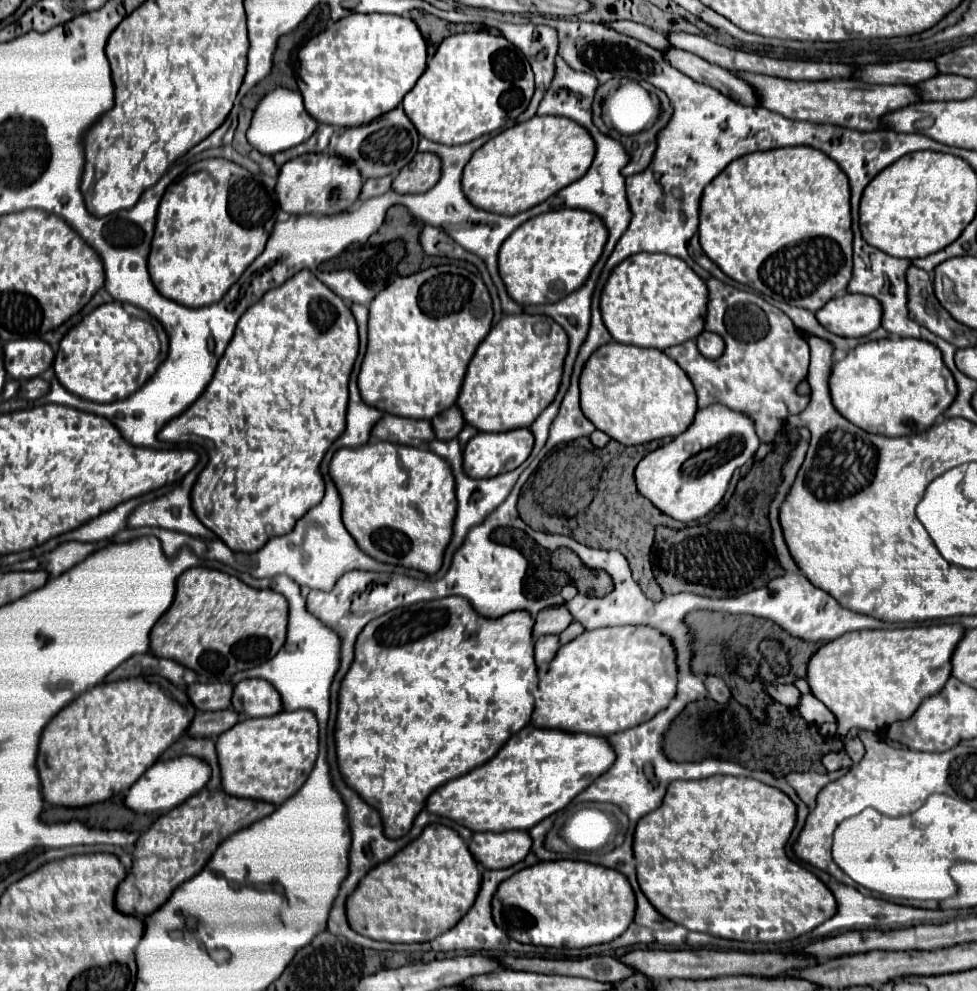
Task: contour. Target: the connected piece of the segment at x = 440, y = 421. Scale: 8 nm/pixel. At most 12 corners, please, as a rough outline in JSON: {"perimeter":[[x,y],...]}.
{"perimeter":[[456,405],[432,419],[438,439],[454,439],[466,421]]}

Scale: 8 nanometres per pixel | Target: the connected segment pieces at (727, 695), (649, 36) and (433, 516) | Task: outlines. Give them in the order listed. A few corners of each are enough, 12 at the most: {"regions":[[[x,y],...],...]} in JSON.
{"regions":[[[706,677],[706,689],[718,703],[732,699],[720,677]],[[634,21],[608,23],[654,49],[668,51],[668,37],[652,27]],[[338,449],[344,525],[376,561],[440,571],[454,535],[446,459]]]}

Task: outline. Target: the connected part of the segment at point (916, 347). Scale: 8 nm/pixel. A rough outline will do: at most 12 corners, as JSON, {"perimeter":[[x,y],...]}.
{"perimeter":[[880,339],[834,363],[834,407],[864,431],[928,431],[958,395],[940,349]]}

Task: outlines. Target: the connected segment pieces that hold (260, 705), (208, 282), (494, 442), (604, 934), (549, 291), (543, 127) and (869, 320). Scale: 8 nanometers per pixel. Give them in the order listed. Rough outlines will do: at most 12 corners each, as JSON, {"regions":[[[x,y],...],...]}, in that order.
{"regions":[[[244,679],[232,707],[244,717],[270,717],[282,699],[268,681]],[[206,159],[162,197],[152,283],[218,303],[264,251],[276,205]],[[528,427],[478,433],[464,447],[472,479],[522,465],[534,447]],[[540,861],[492,915],[520,943],[582,949],[634,921],[628,877]],[[584,209],[548,211],[500,249],[522,306],[586,283],[608,231]],[[534,115],[464,167],[470,203],[516,215],[584,177],[596,145]],[[844,293],[816,317],[834,335],[864,337],[882,325],[882,305]]]}

